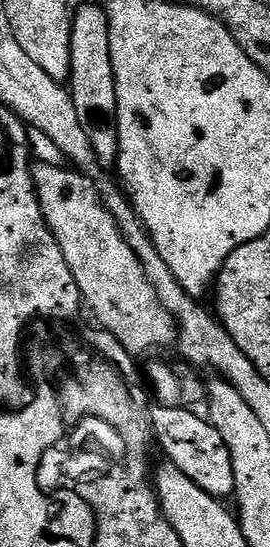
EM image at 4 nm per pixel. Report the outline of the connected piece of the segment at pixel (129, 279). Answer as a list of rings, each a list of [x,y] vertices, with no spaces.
[[[33,164],[32,182],[38,195],[38,203],[42,207],[42,215],[54,235],[58,239],[58,247],[62,247],[62,255],[66,255],[66,263],[70,266],[70,275],[78,283],[81,302],[96,316],[95,324],[101,329],[110,331],[126,347],[126,351],[135,359],[148,357],[151,353],[160,353],[177,344],[176,321],[158,303],[158,295],[134,251],[124,240],[120,224],[110,215],[110,211],[100,201],[96,186],[89,177],[72,167],[59,169],[56,165]]]

